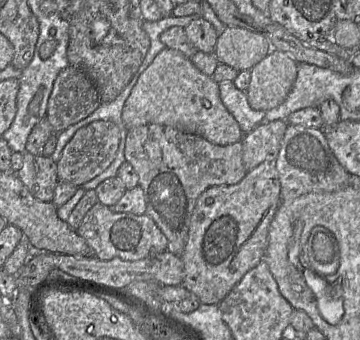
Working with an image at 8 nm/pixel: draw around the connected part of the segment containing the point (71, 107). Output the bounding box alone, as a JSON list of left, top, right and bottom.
[45,65,101,133]

